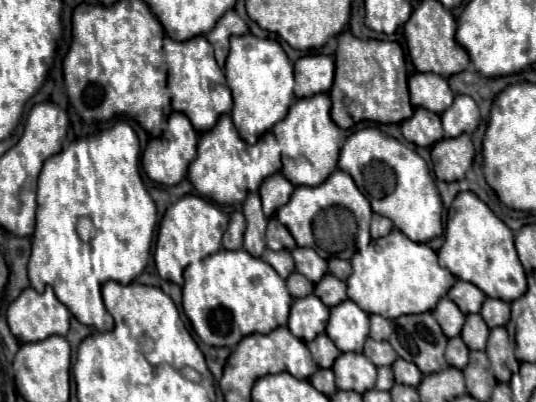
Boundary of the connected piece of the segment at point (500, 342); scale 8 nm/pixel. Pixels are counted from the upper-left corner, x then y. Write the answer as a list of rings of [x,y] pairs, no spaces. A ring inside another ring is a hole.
[[[493,328],[487,340],[487,356],[491,362],[491,370],[499,382],[509,382],[511,370],[507,366],[507,360],[513,354],[513,342],[509,340],[509,334],[505,328]]]

